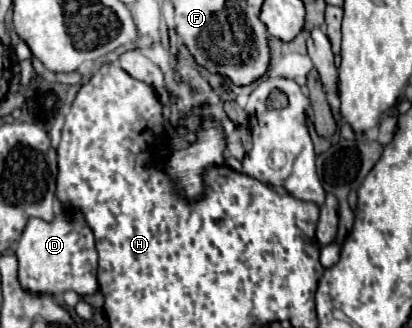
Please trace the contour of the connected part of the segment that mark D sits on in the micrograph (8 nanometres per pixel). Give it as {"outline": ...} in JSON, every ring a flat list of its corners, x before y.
{"outline":[[64,208,52,222,30,218,22,238,16,246,18,278,26,290,58,296,66,290,74,290,80,296,90,296,98,290,98,252,94,234,80,210]]}

